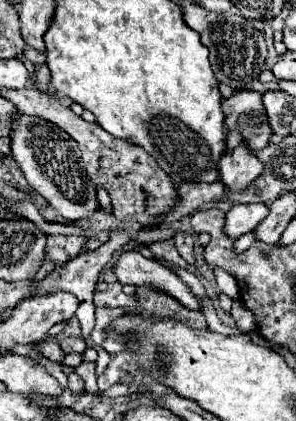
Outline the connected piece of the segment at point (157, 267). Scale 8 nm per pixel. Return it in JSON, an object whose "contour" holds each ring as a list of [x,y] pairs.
{"contour":[[[126,250],[118,256],[118,260],[112,266],[112,272],[120,284],[134,284],[134,286],[150,286],[158,288],[176,300],[180,300],[184,306],[198,310],[198,300],[192,296],[188,286],[166,266],[162,266],[156,260],[146,260],[138,250]]]}

